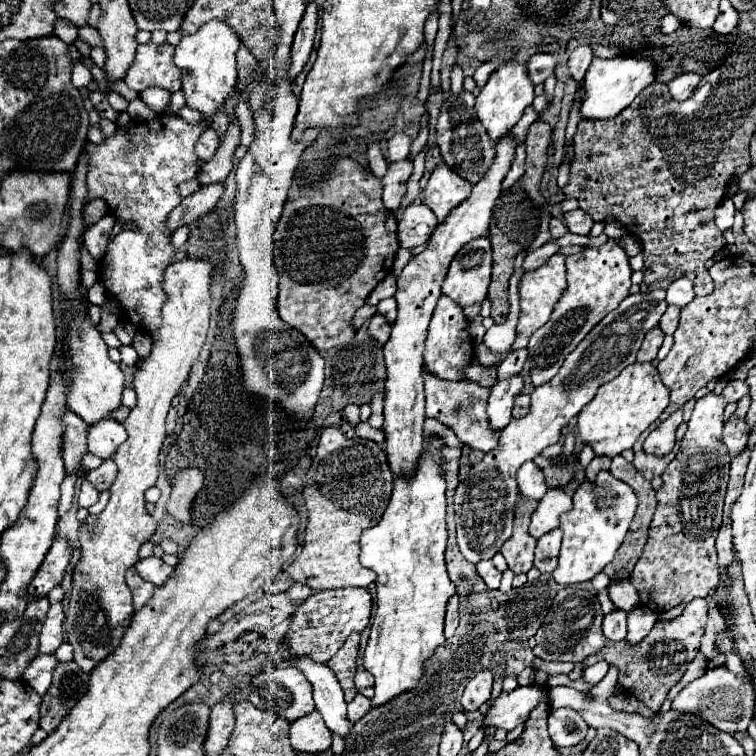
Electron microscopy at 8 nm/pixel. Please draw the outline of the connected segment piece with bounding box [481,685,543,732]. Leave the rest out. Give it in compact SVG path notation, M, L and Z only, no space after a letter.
M537 685L517 687L511 693L501 693L493 701L481 727L499 727L507 732L513 731L517 725L527 721L529 713L535 709L541 697L543 691Z

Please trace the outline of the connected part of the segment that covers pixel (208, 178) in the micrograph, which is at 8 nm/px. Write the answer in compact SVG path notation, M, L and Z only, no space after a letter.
M233 119L233 121L229 121L229 127L225 131L225 137L223 137L217 153L213 155L211 161L203 163L197 173L197 179L201 185L225 181L225 177L233 169L233 153L241 145L239 139L241 139L241 127L239 127L237 119Z

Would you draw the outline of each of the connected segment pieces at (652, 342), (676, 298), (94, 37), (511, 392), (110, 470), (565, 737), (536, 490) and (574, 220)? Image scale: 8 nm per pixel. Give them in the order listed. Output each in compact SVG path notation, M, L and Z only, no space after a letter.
M655 327L653 331L649 331L649 333L645 335L645 341L643 341L641 349L639 349L637 361L653 361L653 359L657 357L657 351L659 351L663 339L665 339L665 335L661 333L659 327Z
M677 279L667 289L667 303L669 305L685 307L689 301L693 301L693 297L695 297L695 291L693 291L693 283L689 279Z
M85 25L85 27L79 29L79 37L81 37L83 41L87 41L91 47L95 47L95 45L101 47L101 37L99 37L97 29L93 29L93 27L89 27L89 25Z
M515 375L507 381L497 381L497 385L491 389L491 397L489 397L489 405L487 405L491 429L501 431L501 429L505 429L505 425L509 425L513 401L521 393L521 387L523 387L523 377Z
M111 459L103 461L101 467L97 467L97 469L93 469L93 471L87 473L87 481L89 481L97 491L109 489L109 487L113 485L115 477L117 477L117 465L115 465Z
M551 709L549 715L549 735L555 743L555 747L573 747L577 745L581 739L585 739L587 735L587 723L583 721L583 717L569 709Z
M527 461L519 471L517 471L517 483L519 483L519 491L525 499L531 499L531 501L539 501L545 491L547 491L547 485L545 481L541 479L541 471L535 469L537 465L533 465L533 461Z
M581 209L565 213L565 221L567 221L569 231L577 233L577 235L589 235L589 231L593 227L593 219L585 211L581 211Z

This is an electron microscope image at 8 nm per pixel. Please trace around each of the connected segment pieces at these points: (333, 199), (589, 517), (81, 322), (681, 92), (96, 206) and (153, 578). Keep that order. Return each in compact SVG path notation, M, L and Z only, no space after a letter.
M337 157L333 171L313 187L301 187L299 177L295 177L289 191L289 201L285 203L281 221L273 233L281 319L301 331L317 351L351 343L355 337L351 317L365 305L377 283L391 273L397 249L397 219L391 217L389 209L385 209L381 201L381 179L367 167L349 157Z
M601 471L595 483L585 479L573 497L573 509L561 515L563 545L553 579L559 585L573 585L591 581L597 573L601 573L613 561L615 551L623 543L635 509L637 497L633 489L627 483L615 479L611 473Z
M79 313L71 321L71 335L69 335L69 349L71 351L71 387L67 405L73 413L77 413L87 425L95 425L97 421L109 419L113 411L121 407L121 391L125 389L123 371L117 363L107 357L107 345L101 339L101 333L93 329L87 313Z
M681 73L681 77L675 77L671 83L669 83L669 91L671 91L671 97L675 101L685 101L693 95L693 91L697 89L701 81L701 75L697 73Z
M97 199L97 201L91 201L87 207L85 207L85 225L95 225L103 215L107 215L109 209L105 205L105 201Z
M151 555L147 559L139 559L135 563L135 569L137 569L139 577L143 577L145 581L149 581L149 583L153 583L157 587L163 585L173 575L173 567L165 565L163 559L159 559L155 555Z

